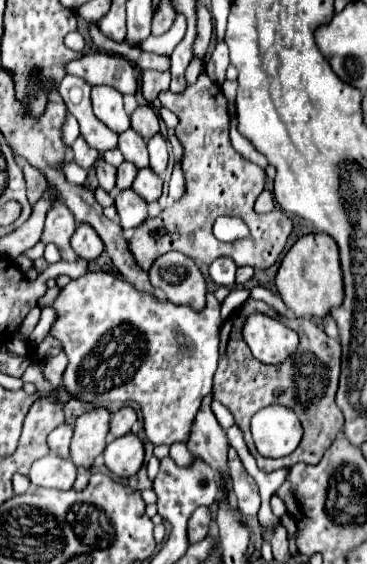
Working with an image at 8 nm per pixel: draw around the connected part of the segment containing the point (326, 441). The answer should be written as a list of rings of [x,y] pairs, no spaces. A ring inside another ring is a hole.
[[[249,300],[245,306],[237,308],[233,312],[233,316],[235,316],[233,324],[231,324],[231,316],[223,324],[221,350],[219,350],[221,356],[219,356],[219,366],[217,366],[217,372],[213,378],[213,398],[219,400],[225,408],[229,408],[229,412],[233,414],[235,424],[245,434],[245,442],[247,442],[251,454],[255,456],[259,470],[273,472],[283,466],[293,466],[297,462],[317,464],[323,458],[325,450],[333,444],[333,438],[337,438],[343,430],[343,414],[335,404],[335,392],[337,392],[337,382],[339,382],[339,364],[341,364],[341,344],[339,344],[339,340],[329,338],[309,318],[299,318],[297,334],[299,334],[301,342],[299,342],[297,354],[293,354],[293,358],[289,358],[289,362],[283,362],[281,366],[265,366],[263,362],[257,362],[257,358],[253,358],[253,354],[249,354],[249,346],[245,344],[245,340],[241,336],[245,318],[249,318],[251,314],[257,314],[257,312],[279,318],[265,302]],[[271,404],[291,406],[295,410],[295,414],[299,416],[303,430],[305,430],[303,440],[297,446],[297,450],[279,460],[265,460],[257,452],[255,442],[251,438],[251,428],[249,428],[253,414]]]

